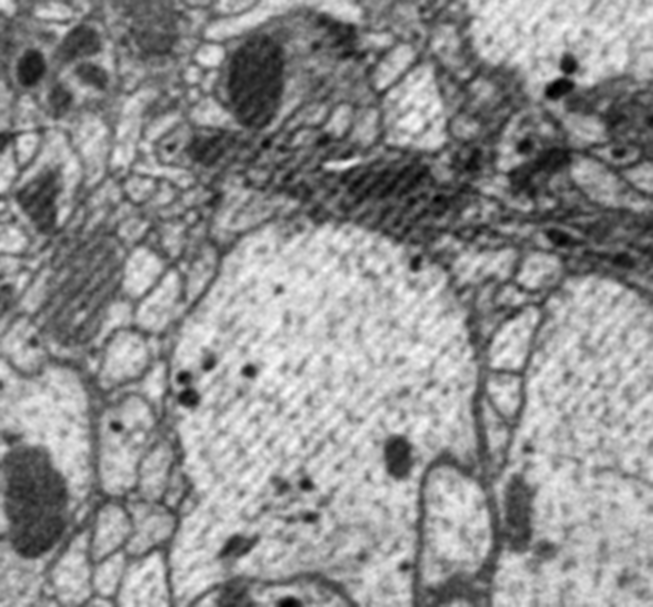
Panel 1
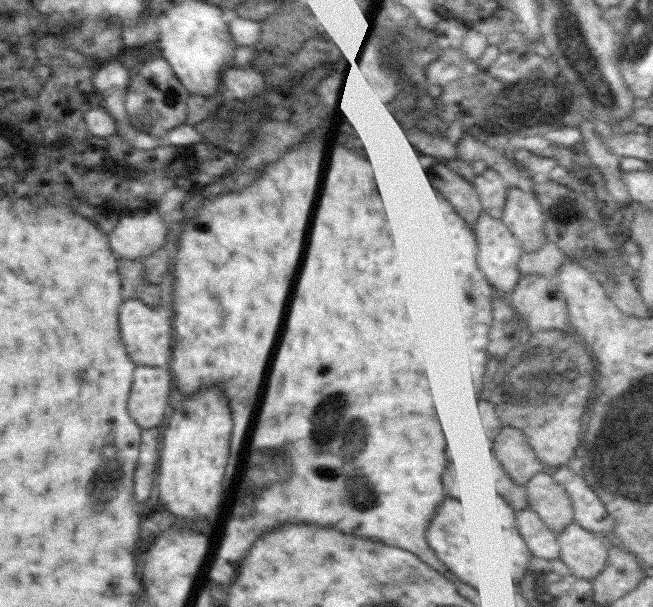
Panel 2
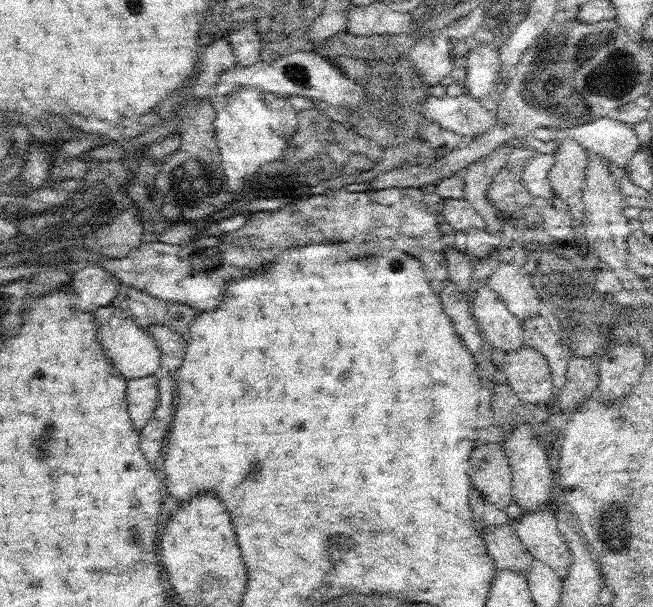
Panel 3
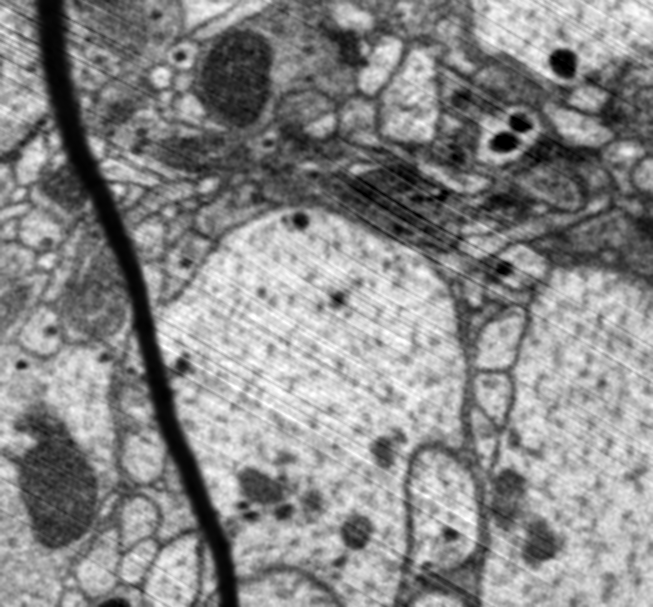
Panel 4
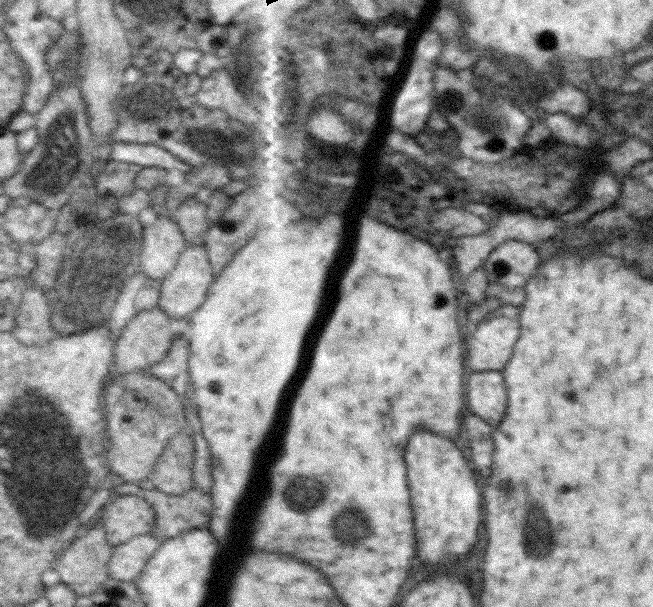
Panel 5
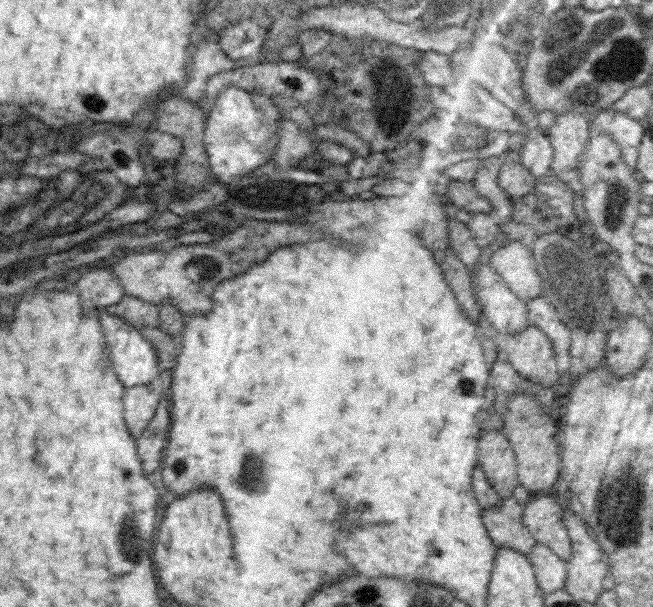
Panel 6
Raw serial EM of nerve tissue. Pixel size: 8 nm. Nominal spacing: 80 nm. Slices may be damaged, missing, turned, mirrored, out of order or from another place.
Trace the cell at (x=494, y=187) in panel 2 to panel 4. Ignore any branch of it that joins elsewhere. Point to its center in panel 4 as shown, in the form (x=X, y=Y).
(x=147, y=238)

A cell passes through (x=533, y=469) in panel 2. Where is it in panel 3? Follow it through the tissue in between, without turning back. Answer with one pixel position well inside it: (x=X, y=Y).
(x=490, y=472)

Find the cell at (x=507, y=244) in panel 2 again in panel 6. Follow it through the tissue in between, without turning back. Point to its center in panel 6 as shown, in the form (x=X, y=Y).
(x=504, y=310)

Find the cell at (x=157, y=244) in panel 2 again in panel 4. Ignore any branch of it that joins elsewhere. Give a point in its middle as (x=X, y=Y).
(x=519, y=266)

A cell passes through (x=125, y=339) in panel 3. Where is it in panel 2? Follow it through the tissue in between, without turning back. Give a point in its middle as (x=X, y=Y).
(x=146, y=332)

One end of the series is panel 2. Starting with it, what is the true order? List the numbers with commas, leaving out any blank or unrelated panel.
2, 5, 4, 1, 6, 3

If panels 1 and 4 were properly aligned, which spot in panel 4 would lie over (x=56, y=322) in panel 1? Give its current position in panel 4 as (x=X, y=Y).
(x=80, y=317)

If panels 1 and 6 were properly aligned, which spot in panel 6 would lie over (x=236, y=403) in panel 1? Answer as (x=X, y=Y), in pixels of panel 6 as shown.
(x=420, y=393)

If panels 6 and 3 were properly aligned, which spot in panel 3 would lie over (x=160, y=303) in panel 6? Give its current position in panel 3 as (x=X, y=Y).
(x=164, y=293)

